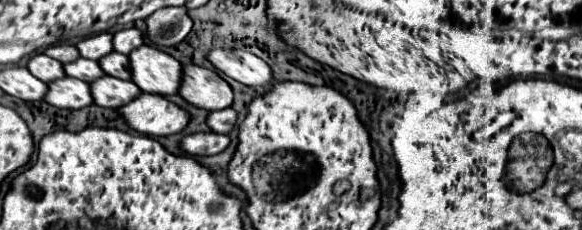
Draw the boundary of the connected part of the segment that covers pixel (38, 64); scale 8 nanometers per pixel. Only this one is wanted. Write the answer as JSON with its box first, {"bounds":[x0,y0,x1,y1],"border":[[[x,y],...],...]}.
{"bounds":[26,53,64,83],"border":[[[44,53],[34,55],[34,57],[28,61],[26,69],[28,69],[34,77],[38,77],[40,81],[44,81],[44,83],[50,83],[50,81],[56,81],[56,79],[62,79],[62,77],[64,77],[62,63],[58,63],[56,59],[52,59],[52,57],[44,55]]]}

